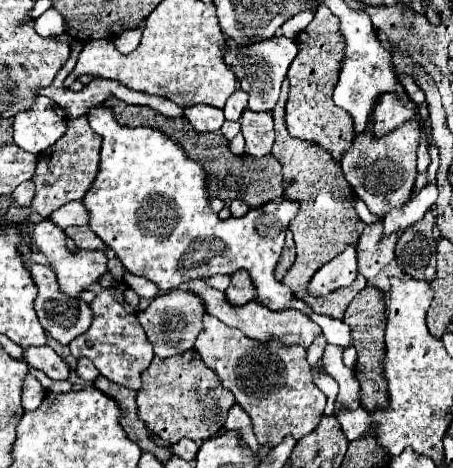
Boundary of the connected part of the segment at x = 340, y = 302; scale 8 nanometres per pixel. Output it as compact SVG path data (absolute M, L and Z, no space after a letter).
M358 275L356 280L348 287L340 288L330 294L320 298L310 298L310 308L318 314L342 320L344 310L350 304L350 300L367 286L367 281L363 276Z

